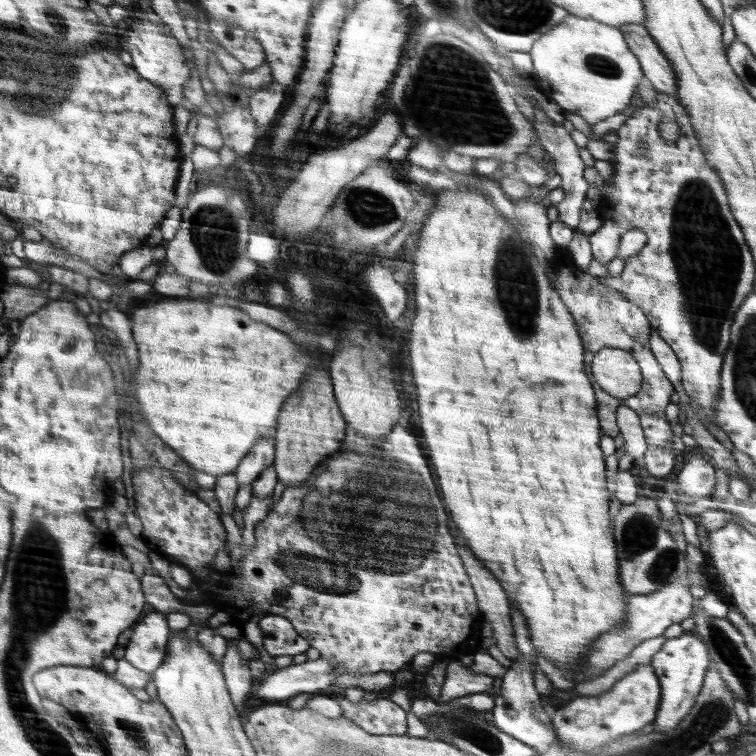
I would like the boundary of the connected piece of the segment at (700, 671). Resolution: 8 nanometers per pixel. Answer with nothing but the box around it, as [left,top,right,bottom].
[651,631,712,734]

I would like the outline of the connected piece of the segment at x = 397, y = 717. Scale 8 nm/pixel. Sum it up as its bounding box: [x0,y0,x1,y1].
[336,695,407,736]

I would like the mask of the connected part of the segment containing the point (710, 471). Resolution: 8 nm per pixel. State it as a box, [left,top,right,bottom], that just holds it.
[676,451,716,505]

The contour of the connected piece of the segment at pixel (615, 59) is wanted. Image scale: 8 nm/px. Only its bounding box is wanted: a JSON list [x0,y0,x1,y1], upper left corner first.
[528,15,642,125]

